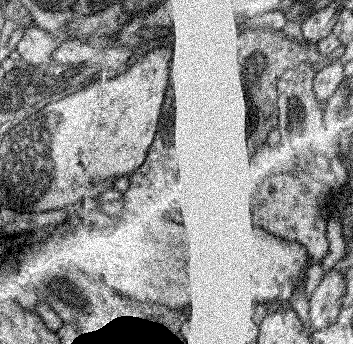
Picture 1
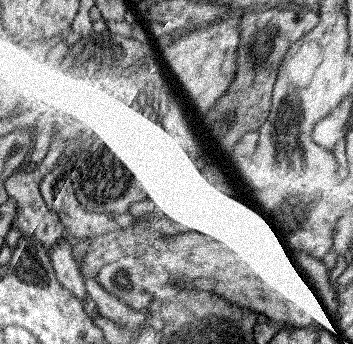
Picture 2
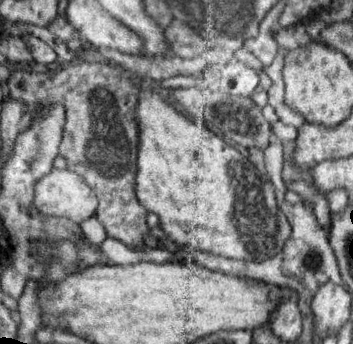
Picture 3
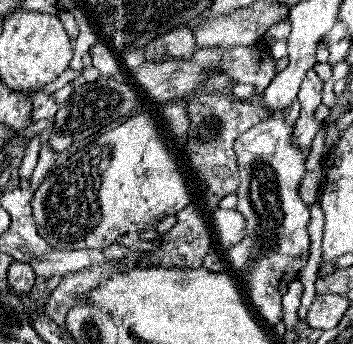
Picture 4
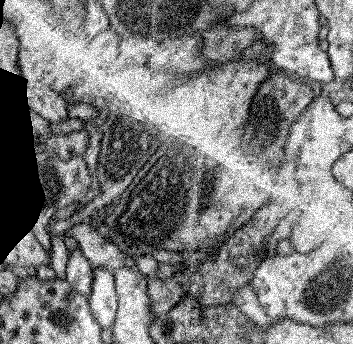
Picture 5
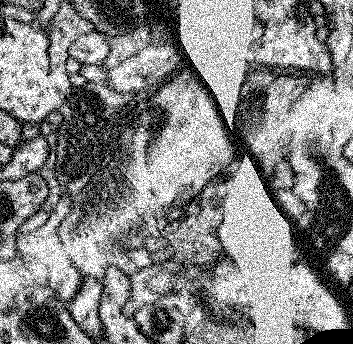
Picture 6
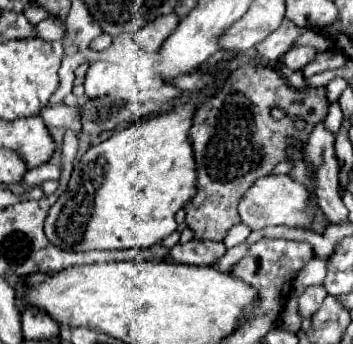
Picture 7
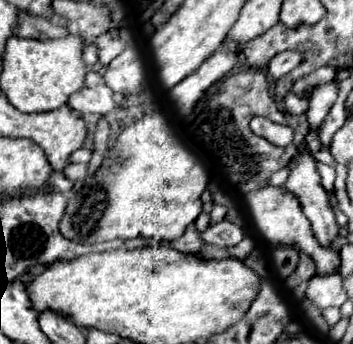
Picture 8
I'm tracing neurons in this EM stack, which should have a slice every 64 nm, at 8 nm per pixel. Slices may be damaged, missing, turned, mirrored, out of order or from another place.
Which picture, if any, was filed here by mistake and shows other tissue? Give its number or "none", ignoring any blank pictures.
none

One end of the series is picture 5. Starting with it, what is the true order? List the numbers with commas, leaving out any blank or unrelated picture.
5, 6, 2, 4, 1, 3, 7, 8

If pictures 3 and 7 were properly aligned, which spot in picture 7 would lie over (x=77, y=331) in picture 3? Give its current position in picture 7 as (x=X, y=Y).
(x=244, y=335)

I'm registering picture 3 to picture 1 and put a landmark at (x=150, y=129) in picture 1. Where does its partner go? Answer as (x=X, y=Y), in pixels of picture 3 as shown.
(x=142, y=164)

